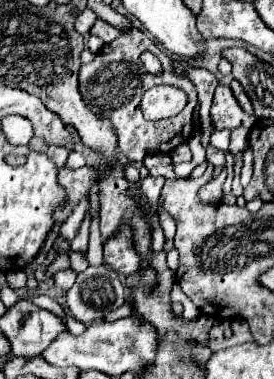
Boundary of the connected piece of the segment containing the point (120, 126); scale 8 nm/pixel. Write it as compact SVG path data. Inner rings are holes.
M131 28L127 34L123 34L123 38L117 38L113 42L105 44L93 62L83 64L81 72L79 72L79 92L91 112L113 122L117 136L119 136L119 150L121 150L121 154L125 154L133 162L141 162L147 154L169 154L173 148L161 148L161 144L175 140L179 134L181 134L181 144L183 144L189 140L189 136L193 132L193 108L197 106L195 86L187 78L173 74L171 58L163 50L159 50L157 44L141 30ZM141 52L153 52L159 58L159 62L161 62L159 76L153 76L145 70L143 62L139 60ZM163 64L165 64L165 68L163 68ZM157 84L177 86L177 88L185 90L185 94L189 96L187 106L175 118L155 120L155 122L143 118L141 106L139 106L141 96L151 86L157 86Z

